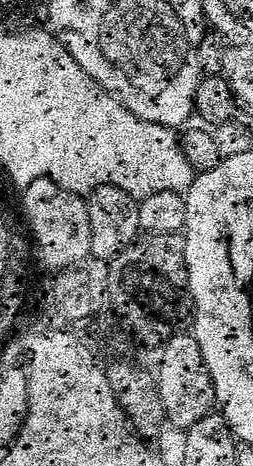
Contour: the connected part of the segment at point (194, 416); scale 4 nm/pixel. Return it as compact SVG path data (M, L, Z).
M182 330L165 341L159 349L159 355L161 365L155 368L155 379L159 398L163 398L165 418L170 425L174 424L178 430L184 430L199 422L199 418L214 411L215 397L211 374L203 362L199 342L188 331Z

